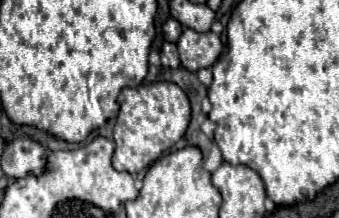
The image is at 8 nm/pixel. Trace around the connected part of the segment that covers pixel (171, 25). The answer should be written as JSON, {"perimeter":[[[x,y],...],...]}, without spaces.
{"perimeter":[[[168,18],[166,24],[162,26],[162,30],[164,30],[164,36],[166,36],[168,42],[178,42],[178,38],[180,38],[180,34],[182,34],[182,26],[180,26],[180,22],[176,22],[174,18]]]}

